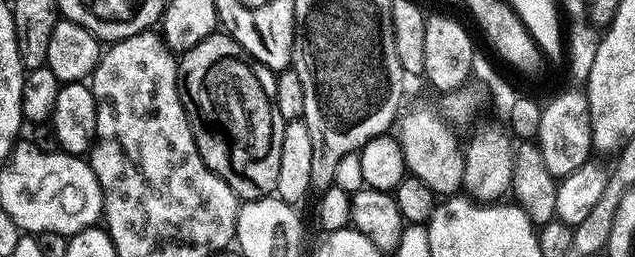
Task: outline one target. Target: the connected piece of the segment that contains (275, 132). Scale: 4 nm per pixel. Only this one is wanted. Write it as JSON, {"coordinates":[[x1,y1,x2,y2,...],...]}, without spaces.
{"coordinates":[[226,34,205,37,197,42,197,46,182,53,177,63,179,97,205,166,220,176,240,201,262,200,264,196,272,195,277,186,277,170,281,170,281,138,285,123,277,108,276,73,254,60,232,36]]}

